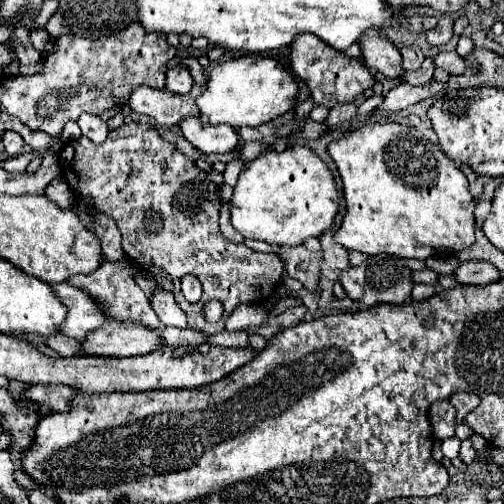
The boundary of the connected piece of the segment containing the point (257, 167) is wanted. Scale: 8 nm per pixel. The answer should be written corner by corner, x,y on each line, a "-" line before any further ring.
306,146
284,152
260,152
240,172
230,200
230,222
244,238
278,246
296,246
306,238
318,238
338,212
338,192
328,166

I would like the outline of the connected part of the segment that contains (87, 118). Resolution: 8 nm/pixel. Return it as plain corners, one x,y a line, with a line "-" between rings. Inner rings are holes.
82,114
80,118
78,118
78,126
80,126
80,130
82,130
82,134
88,138
88,140
92,140
94,144
102,144
104,140
106,140
106,136
108,136
108,126
106,126
106,122
102,122
98,116
94,116
94,114

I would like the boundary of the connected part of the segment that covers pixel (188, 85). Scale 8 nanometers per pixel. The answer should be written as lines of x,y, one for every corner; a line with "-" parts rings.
178,64
174,66
172,70
166,72
166,88
170,92
176,92
176,94
188,94
194,86
194,80
190,76
190,70
188,66
184,64

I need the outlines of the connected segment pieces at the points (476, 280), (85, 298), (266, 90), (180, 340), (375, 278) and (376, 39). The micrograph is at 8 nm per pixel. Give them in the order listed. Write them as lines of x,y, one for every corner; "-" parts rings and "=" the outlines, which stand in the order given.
466,260
454,274
460,284
480,284
480,286
498,282
502,278
500,270
496,270
496,266
486,260
=
60,282
54,286
54,290
56,290
56,296
68,306
68,318
60,328
62,334
82,340
88,332
112,320
104,310
104,306
96,302
96,298
84,292
82,288
70,286
68,282
=
244,54
240,58
218,64
210,72
206,90
196,98
200,120
204,124
230,124
230,126
260,126
294,108
298,86
294,76
272,56
=
166,326
162,328
164,346
200,346
202,342
208,342
208,334
202,334
192,328
174,328
=
376,254
370,256
360,266
352,266
340,274
340,284
348,298
358,300
364,306
376,306
376,304
404,304
410,298
412,292
412,270
406,266
404,258
388,256
388,254
=
376,30
372,34
364,34
364,38
360,38
360,48
368,68
384,74
390,80
402,80
402,56
384,34
376,34

